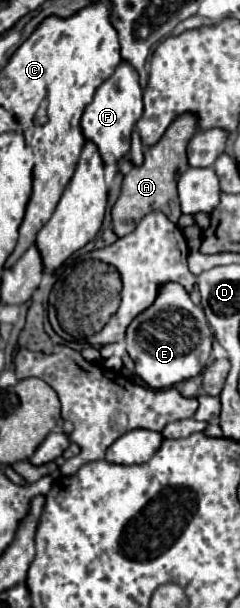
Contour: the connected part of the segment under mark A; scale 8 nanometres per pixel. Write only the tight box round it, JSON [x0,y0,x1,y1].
[112,113,196,237]

